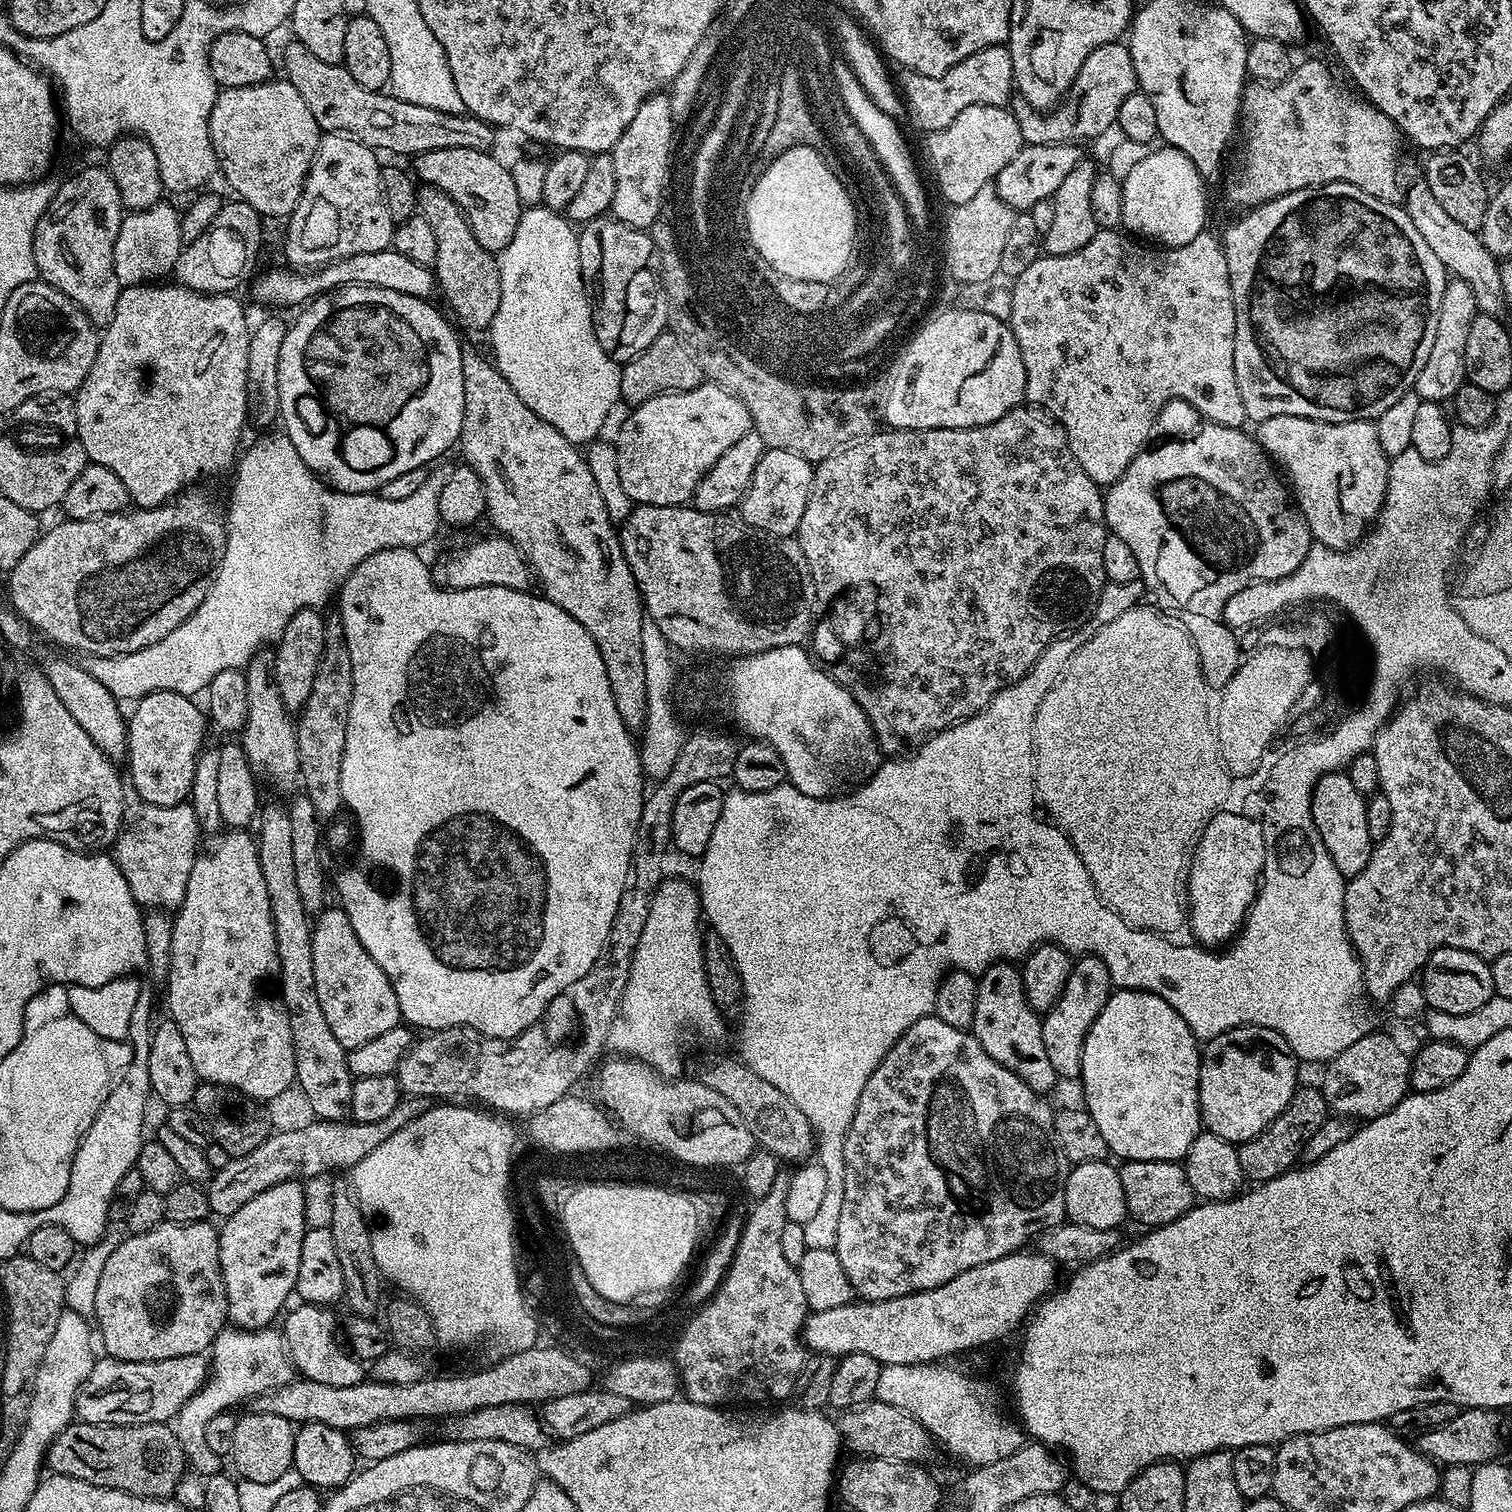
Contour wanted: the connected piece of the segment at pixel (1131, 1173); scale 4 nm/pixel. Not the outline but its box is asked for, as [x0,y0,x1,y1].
[1119,1160,1194,1226]

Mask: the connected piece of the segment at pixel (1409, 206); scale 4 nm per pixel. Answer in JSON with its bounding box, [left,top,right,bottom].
[1402,178,1506,318]

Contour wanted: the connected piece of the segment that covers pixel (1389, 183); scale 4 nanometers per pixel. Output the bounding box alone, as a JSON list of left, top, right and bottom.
[1225,60,1402,210]

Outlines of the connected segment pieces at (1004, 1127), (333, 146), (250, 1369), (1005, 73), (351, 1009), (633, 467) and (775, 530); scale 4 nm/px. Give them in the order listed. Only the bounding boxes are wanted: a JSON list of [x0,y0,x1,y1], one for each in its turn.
[[835,1014,1065,1301],[284,134,394,270],[174,1326,294,1478],[898,44,1014,134],[312,906,402,1050],[614,382,752,505],[739,448,813,537]]

